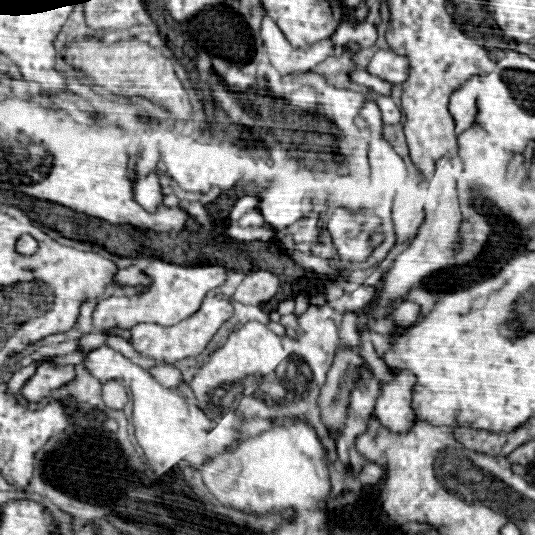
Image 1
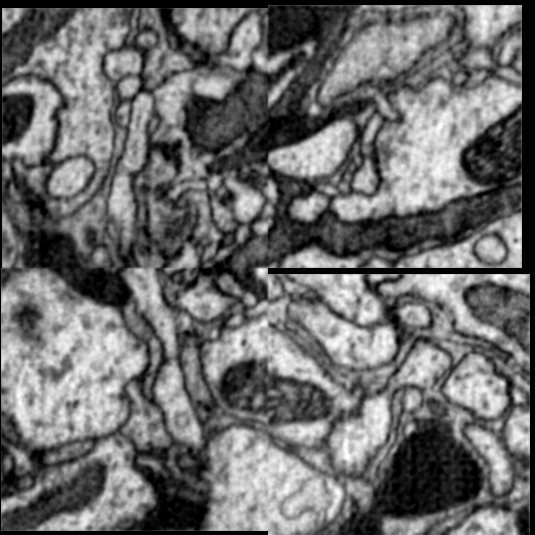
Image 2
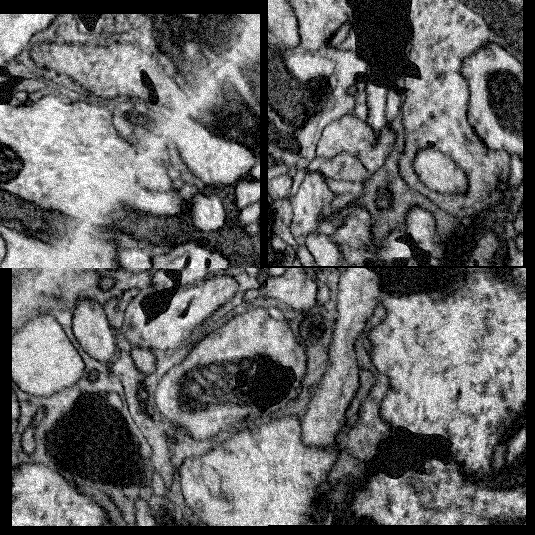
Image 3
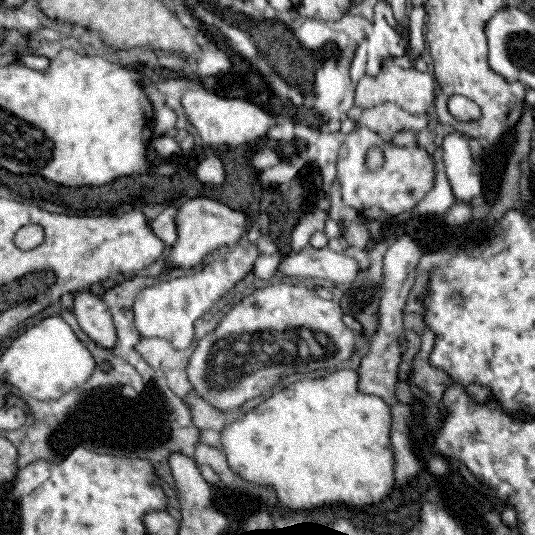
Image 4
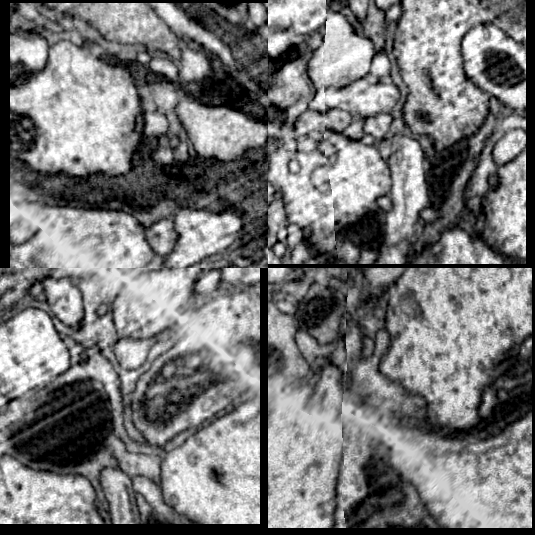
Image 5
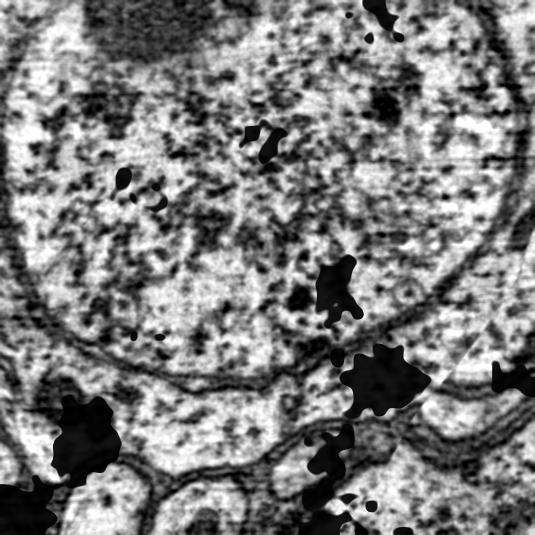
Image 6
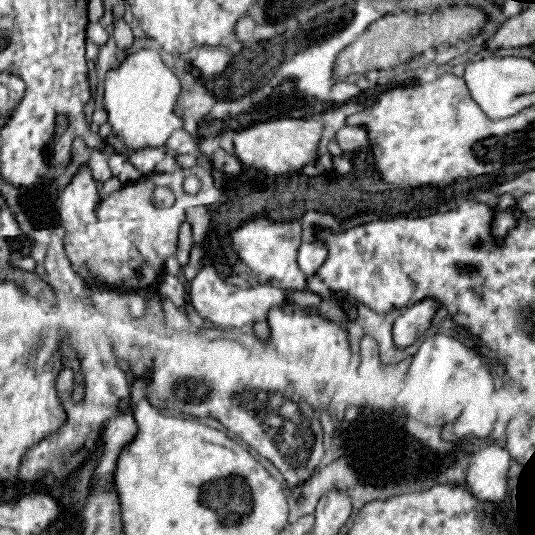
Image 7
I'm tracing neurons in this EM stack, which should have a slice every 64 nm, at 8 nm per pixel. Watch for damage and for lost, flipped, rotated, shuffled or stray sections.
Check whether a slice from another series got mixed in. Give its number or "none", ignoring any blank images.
6

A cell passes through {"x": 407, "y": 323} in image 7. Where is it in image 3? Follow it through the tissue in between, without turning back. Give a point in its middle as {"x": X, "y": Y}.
{"x": 93, "y": 331}

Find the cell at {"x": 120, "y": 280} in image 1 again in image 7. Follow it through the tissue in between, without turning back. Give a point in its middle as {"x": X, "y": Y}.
{"x": 311, "y": 257}

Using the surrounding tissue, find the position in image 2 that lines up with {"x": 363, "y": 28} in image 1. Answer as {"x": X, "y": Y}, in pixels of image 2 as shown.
{"x": 149, "y": 29}

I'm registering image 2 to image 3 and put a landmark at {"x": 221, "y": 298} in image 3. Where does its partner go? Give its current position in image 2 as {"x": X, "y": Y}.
{"x": 302, "y": 318}

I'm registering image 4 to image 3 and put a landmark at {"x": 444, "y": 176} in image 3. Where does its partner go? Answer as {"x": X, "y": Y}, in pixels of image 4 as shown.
{"x": 468, "y": 113}

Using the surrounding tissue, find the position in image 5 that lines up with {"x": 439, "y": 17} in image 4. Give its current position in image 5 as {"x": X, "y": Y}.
{"x": 405, "y": 29}

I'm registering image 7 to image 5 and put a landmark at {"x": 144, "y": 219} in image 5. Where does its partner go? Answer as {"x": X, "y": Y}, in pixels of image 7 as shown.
{"x": 336, "y": 238}

